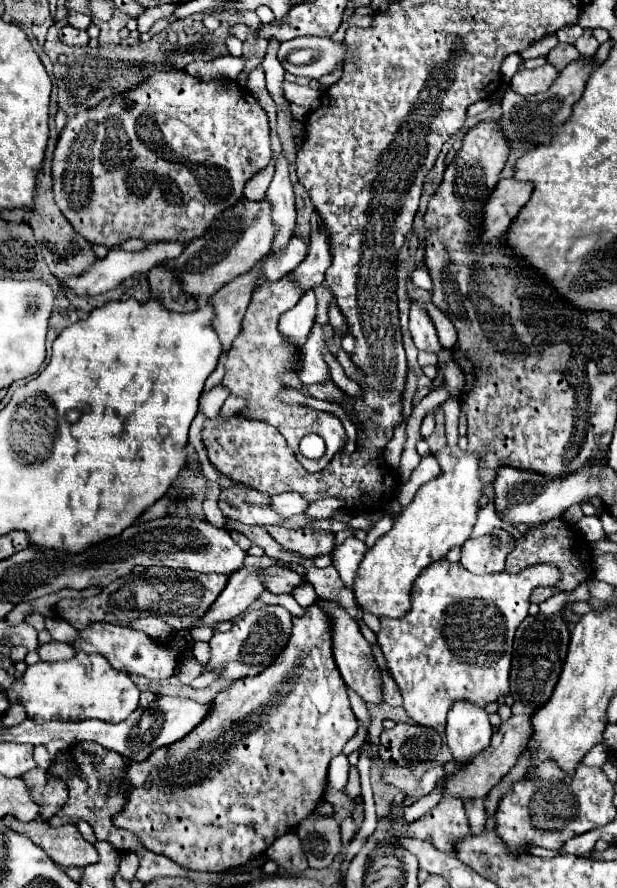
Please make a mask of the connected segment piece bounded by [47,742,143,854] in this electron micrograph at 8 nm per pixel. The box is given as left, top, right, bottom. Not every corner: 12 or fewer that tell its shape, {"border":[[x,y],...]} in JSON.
{"border":[[93,742],[71,746],[49,774],[69,788],[69,800],[47,822],[93,826],[117,852],[141,840],[115,828],[125,806],[123,756]]}

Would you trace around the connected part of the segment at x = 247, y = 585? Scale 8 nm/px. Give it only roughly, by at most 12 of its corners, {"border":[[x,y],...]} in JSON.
{"border":[[257,570],[231,574],[219,600],[195,626],[243,614],[265,590]]}

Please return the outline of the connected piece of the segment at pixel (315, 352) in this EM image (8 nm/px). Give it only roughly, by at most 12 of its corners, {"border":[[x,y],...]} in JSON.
{"border":[[323,328],[313,332],[301,348],[303,364],[297,376],[303,384],[323,382],[329,368],[321,358]]}

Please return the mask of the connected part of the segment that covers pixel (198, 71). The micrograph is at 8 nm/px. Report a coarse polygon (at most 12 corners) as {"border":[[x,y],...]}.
{"border":[[223,56],[195,60],[185,72],[199,80],[235,80],[245,68],[243,58]]}

